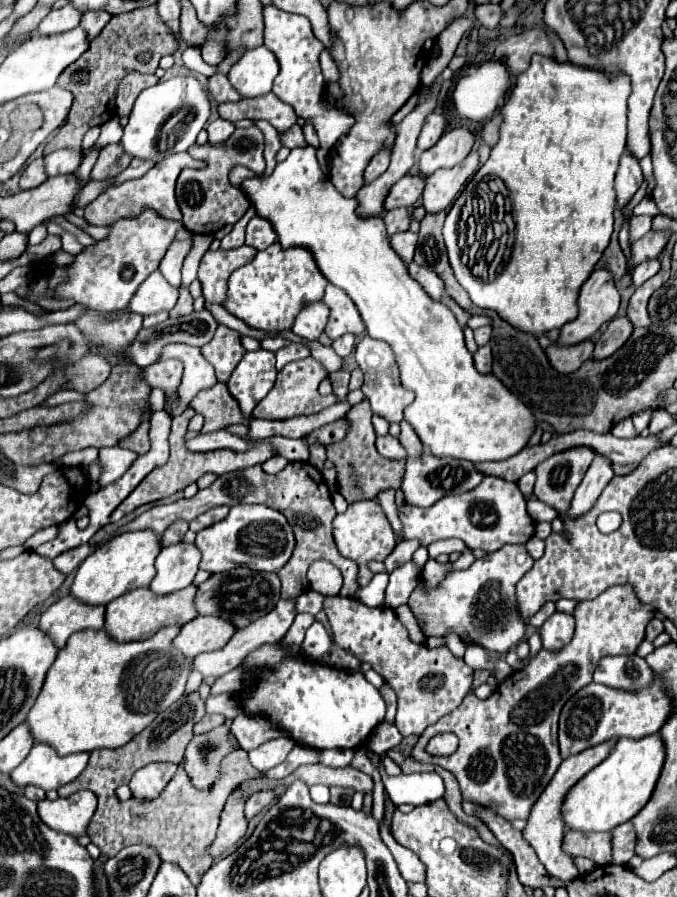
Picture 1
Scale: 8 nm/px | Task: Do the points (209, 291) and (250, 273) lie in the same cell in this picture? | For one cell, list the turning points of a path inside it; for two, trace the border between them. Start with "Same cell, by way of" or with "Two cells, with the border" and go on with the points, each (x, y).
Two cells, with the border (221, 304), (226, 298), (227, 280), (230, 278), (230, 275), (238, 267), (250, 263), (257, 252)

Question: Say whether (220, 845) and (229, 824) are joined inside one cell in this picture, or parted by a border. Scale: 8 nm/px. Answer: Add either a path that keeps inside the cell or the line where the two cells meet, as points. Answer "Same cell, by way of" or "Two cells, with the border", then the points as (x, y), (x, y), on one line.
Same cell, by way of (229, 835)

